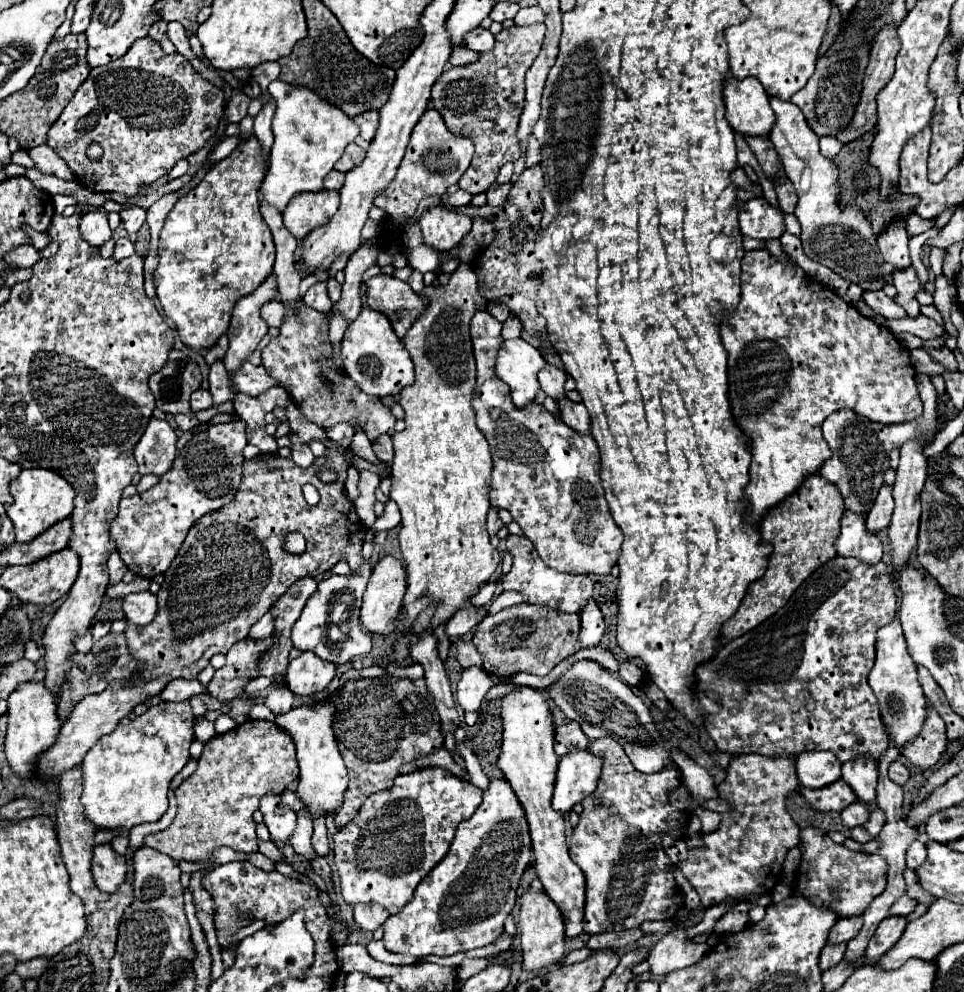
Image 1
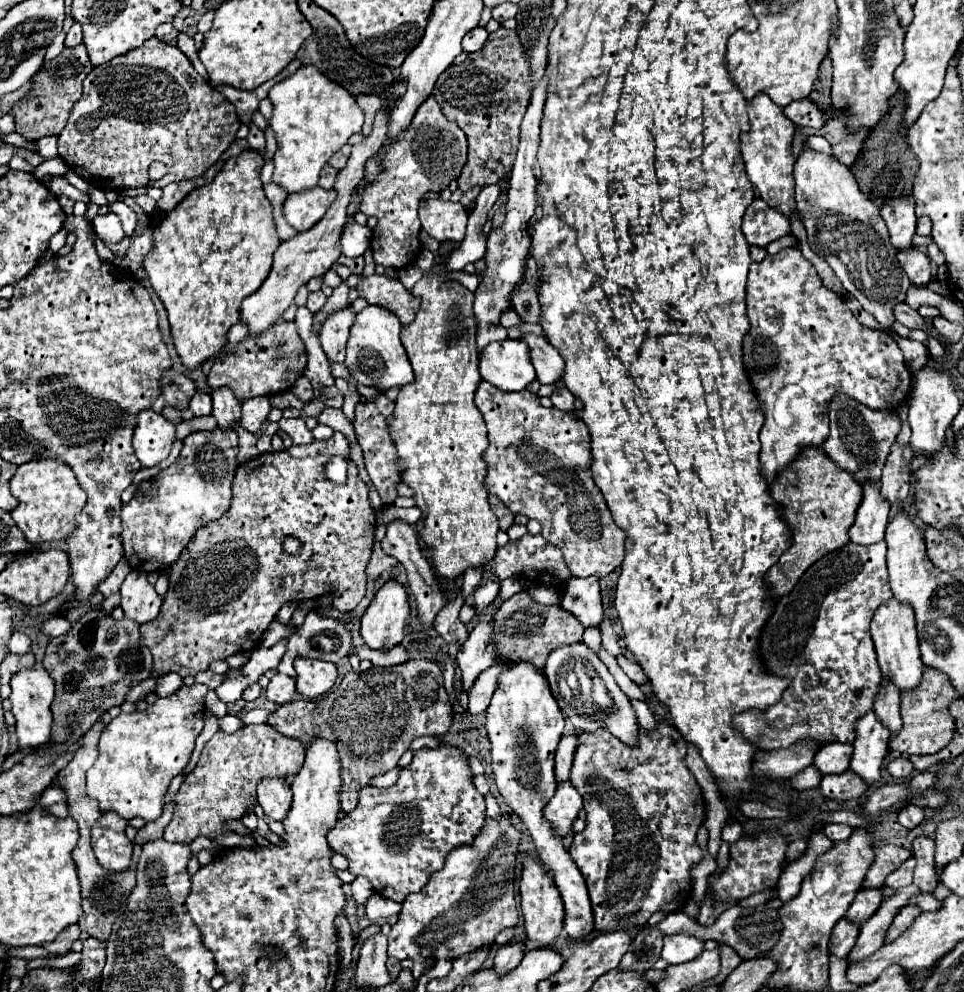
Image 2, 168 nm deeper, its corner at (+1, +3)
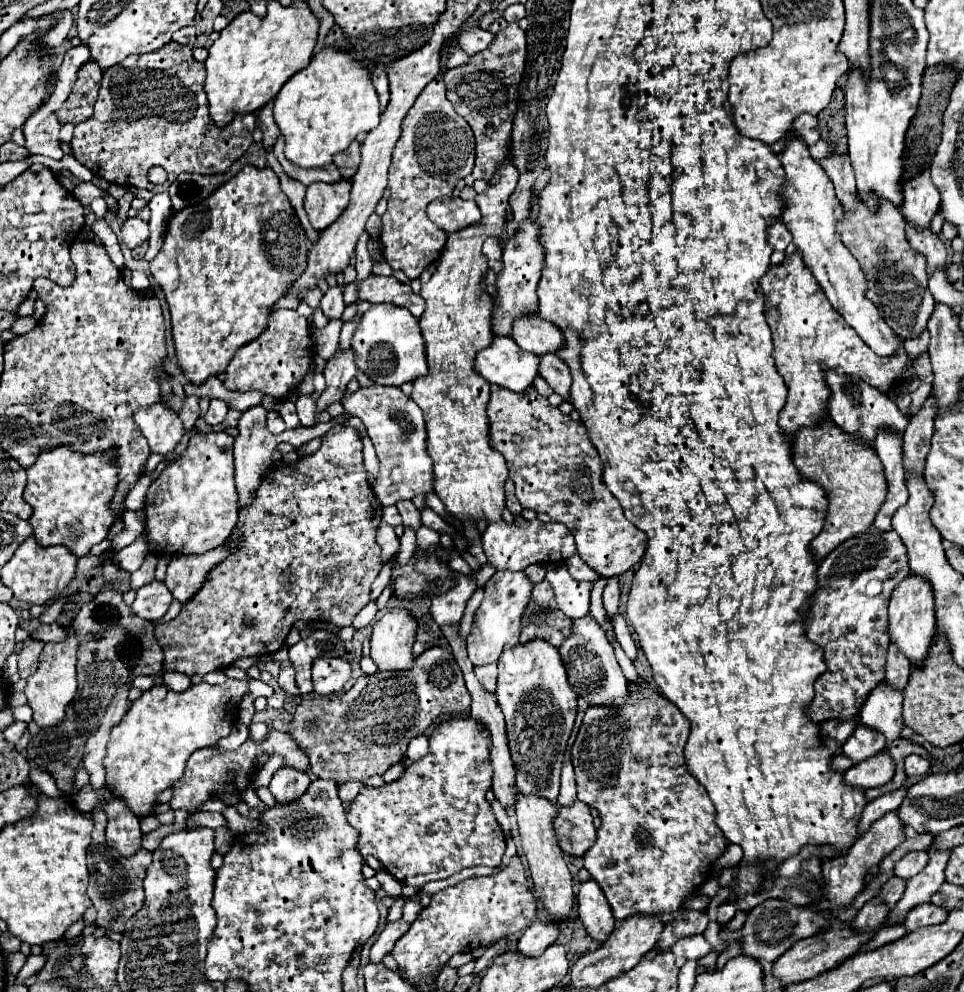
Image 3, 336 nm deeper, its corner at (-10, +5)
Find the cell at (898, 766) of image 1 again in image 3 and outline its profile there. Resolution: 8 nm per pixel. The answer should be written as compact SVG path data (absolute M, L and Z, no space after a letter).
M910 754L904 762L904 770L906 770L906 776L908 778L920 778L924 774L928 774L930 770L930 762L922 756L916 756L916 754Z

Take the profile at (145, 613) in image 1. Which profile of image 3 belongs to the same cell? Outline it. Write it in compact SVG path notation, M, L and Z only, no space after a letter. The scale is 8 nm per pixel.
M154 580L136 592L132 610L144 620L160 620L166 614L170 602L172 602L172 594L168 592L166 584Z

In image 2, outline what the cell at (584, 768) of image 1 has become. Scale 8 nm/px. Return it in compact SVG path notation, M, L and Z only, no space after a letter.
M561 782L557 786L555 796L545 806L543 816L551 824L555 836L565 838L567 834L573 834L573 822L577 820L581 808L583 808L581 794L571 786L571 782Z

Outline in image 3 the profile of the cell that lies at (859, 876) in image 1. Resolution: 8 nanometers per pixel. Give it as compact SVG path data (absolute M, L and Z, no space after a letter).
M908 852L902 860L898 860L894 864L894 876L908 880L908 878L916 876L918 872L922 872L922 868L928 864L926 854L928 852Z

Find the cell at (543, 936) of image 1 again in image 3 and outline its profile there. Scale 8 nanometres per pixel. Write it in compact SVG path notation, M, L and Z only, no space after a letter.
M518 796L516 800L516 818L518 818L520 836L522 836L522 848L528 858L528 868L534 882L534 892L542 900L548 916L554 922L562 922L574 910L574 880L562 858L558 840L554 836L552 820L556 818L556 814L558 814L558 806L550 804L544 798Z

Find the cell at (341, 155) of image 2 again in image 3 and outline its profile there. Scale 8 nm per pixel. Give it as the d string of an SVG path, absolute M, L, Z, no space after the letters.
M354 140L344 152L340 152L340 154L334 156L334 164L338 166L340 174L346 180L350 180L350 176L356 174L356 168L360 164L360 144Z

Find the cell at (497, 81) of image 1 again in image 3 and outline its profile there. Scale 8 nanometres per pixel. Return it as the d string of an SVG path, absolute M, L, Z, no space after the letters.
M512 22L506 30L496 34L496 40L480 54L472 56L468 64L450 68L444 76L446 96L454 110L470 124L476 138L476 166L474 180L490 180L498 166L508 158L508 144L512 120L516 114L518 84L526 66L526 36L524 30Z

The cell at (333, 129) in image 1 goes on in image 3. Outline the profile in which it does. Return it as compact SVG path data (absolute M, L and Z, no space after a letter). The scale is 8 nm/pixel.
M334 48L320 50L308 68L300 70L294 74L278 92L274 100L274 120L280 128L280 132L286 138L286 158L298 166L298 168L320 168L332 164L334 154L346 150L350 142L360 134L376 128L380 120L380 104L378 104L378 94L372 88L370 74L364 68L364 64L356 64L348 52L336 52Z

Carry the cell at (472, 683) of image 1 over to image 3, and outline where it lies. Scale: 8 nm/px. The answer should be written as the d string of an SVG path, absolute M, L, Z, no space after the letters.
M496 572L484 586L484 600L474 614L474 626L468 636L468 658L474 666L498 662L504 646L518 644L520 618L530 600L532 582L524 572Z

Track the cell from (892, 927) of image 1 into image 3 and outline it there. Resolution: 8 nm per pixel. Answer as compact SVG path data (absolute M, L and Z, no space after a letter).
M920 904L916 908L912 908L904 920L904 926L908 932L914 932L918 928L924 928L924 926L932 926L932 924L940 924L944 922L948 916L948 910L940 908L940 906L934 906L934 904Z

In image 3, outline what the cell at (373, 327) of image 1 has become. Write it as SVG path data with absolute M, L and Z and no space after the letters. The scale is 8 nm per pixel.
M376 304L366 314L362 314L362 320L352 336L352 348L356 352L356 364L358 368L374 380L374 384L382 386L402 386L404 382L414 382L418 376L424 376L428 372L426 368L426 354L424 354L424 342L418 328L418 320L404 308L394 304Z

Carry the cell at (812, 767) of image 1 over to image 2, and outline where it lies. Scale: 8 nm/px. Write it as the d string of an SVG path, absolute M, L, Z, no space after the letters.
M829 742L829 746L821 746L815 754L815 766L821 774L841 774L849 768L849 754L853 754L853 746L841 746L841 742Z

